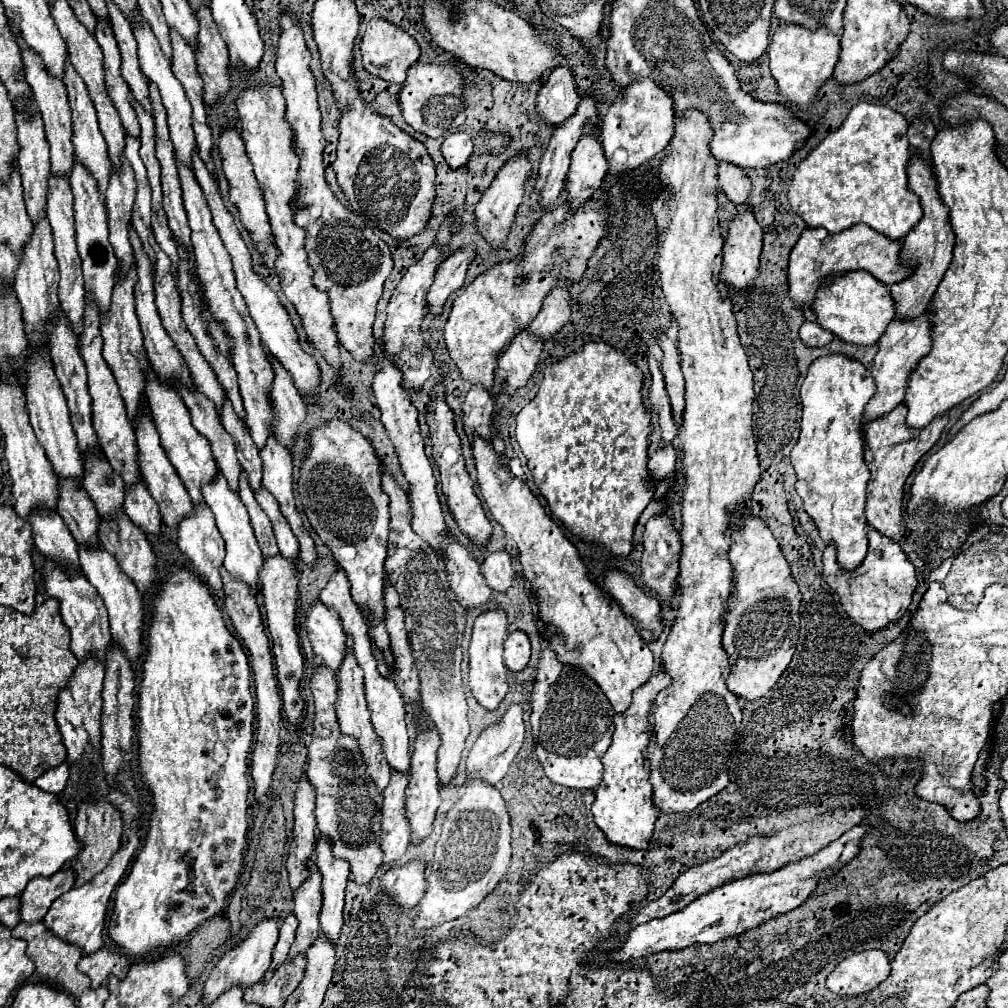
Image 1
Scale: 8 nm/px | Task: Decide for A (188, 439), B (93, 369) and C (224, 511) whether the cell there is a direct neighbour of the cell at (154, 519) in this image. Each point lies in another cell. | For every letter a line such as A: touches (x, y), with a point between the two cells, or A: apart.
A: apart
B: touches (133, 483)
C: apart

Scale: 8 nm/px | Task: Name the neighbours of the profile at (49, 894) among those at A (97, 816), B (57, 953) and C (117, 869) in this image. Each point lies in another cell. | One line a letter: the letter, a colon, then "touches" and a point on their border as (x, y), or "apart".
A: touches (74, 873)
B: touches (31, 922)
C: touches (54, 900)

